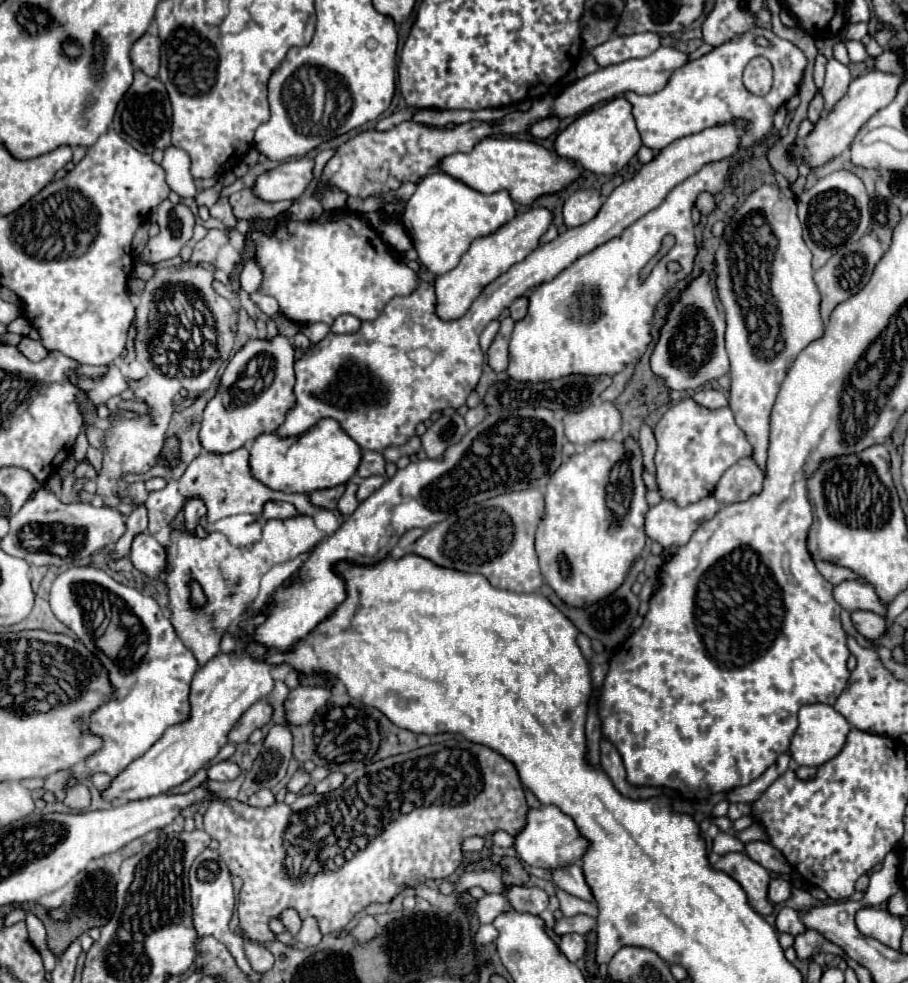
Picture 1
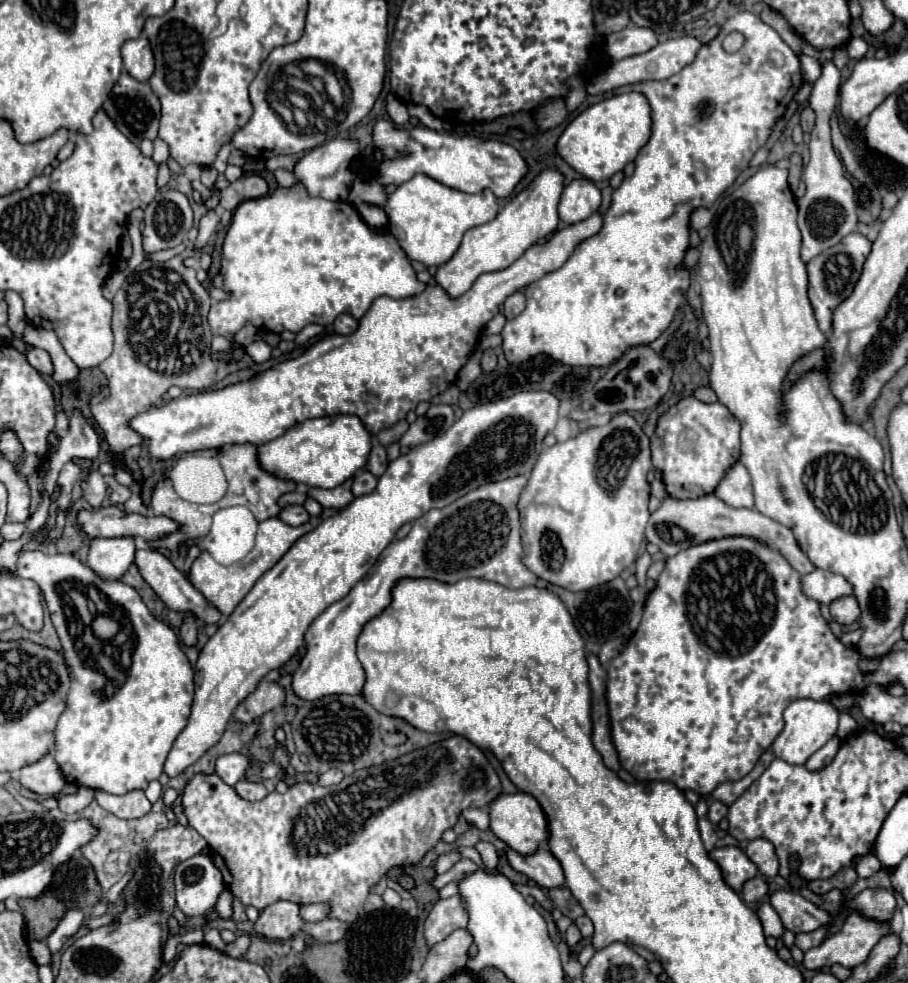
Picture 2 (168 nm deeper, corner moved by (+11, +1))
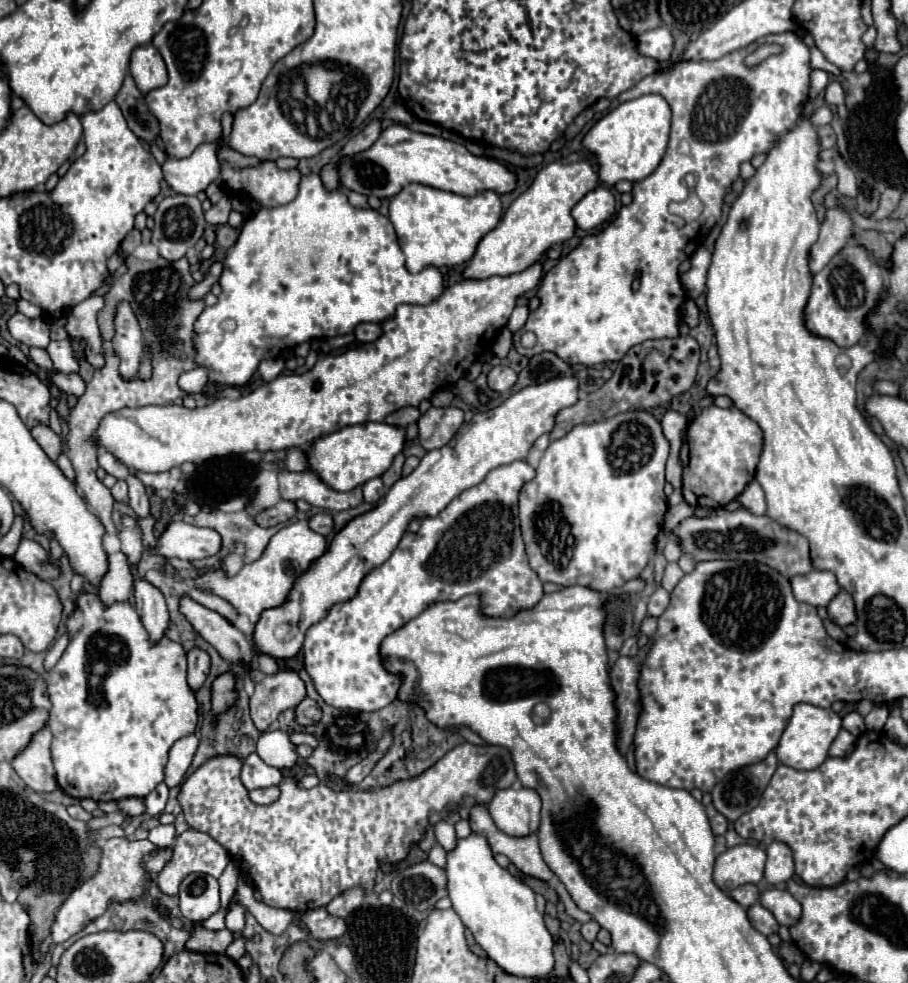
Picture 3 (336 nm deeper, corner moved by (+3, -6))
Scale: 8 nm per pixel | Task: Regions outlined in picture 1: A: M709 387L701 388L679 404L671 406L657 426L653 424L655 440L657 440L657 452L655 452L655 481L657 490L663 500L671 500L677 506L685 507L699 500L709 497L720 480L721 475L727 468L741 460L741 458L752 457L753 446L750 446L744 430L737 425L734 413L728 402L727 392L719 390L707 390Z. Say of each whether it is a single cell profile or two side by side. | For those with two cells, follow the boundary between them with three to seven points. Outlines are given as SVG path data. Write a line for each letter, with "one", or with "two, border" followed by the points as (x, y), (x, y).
A: two, border (691, 395), (700, 405), (705, 407), (718, 408), (728, 405)

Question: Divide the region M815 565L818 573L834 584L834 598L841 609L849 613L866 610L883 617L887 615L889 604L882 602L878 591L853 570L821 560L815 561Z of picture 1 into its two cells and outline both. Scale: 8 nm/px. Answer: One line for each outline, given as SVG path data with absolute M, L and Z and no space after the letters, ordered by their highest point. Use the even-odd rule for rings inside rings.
M821 560L815 561L815 565L818 573L822 574L822 577L824 577L826 581L831 582L831 584L836 585L837 583L845 582L845 580L862 581L861 576L849 568L844 568L844 566Z
M845 580L837 583L834 585L833 594L841 609L849 613L866 610L883 617L887 615L889 604L882 602L878 591L864 580Z

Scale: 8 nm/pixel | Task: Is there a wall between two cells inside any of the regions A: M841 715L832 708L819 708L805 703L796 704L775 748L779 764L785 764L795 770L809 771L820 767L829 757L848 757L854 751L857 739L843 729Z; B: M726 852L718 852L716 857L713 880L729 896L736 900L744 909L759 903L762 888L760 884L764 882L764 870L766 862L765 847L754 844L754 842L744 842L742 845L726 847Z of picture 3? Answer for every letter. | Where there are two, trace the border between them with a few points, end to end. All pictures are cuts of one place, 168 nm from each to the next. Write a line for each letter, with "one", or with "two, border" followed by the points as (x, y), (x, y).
A: two, border (843, 729), (829, 745), (829, 756)
B: two, border (759, 885), (744, 883), (729, 893)

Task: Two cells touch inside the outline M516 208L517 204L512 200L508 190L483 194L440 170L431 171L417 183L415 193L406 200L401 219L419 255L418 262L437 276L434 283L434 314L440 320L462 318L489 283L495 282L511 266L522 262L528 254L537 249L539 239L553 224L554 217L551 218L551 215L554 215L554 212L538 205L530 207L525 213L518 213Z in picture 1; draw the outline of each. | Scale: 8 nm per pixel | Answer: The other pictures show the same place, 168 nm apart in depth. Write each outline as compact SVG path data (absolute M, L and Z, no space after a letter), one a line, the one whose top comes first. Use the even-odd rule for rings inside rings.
M434 170L417 183L415 193L409 200L406 200L401 219L403 226L408 230L413 247L419 255L418 262L423 268L439 277L449 270L453 270L459 264L461 256L467 252L473 240L489 236L513 220L515 215L518 215L516 208L517 204L512 200L508 190L500 190L494 194L483 194L445 172Z
M538 205L530 207L525 213L518 213L499 230L473 240L467 252L460 258L459 264L435 280L434 292L436 305L434 314L444 321L458 320L465 315L471 304L480 296L489 283L495 282L511 266L522 262L528 254L539 246L539 239L553 224L554 212Z

